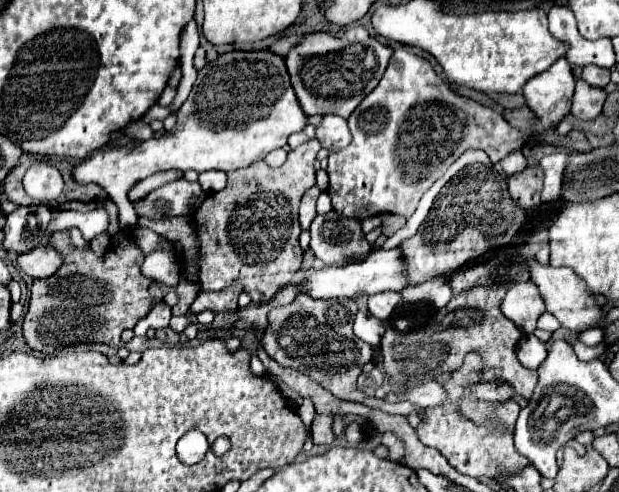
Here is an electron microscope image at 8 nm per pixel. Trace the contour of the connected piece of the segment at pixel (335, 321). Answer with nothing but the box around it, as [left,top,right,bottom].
[262,295,418,416]

